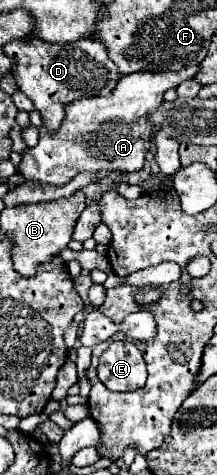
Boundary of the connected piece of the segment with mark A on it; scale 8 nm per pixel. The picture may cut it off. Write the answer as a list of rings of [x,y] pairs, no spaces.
[[[199,65],[183,67],[177,73],[139,71],[123,75],[119,79],[119,87],[111,95],[87,97],[67,105],[67,117],[63,121],[63,127],[55,135],[41,127],[39,145],[23,153],[23,161],[17,167],[17,171],[27,181],[51,185],[65,185],[77,173],[85,171],[139,171],[145,165],[145,153],[151,149],[153,125],[149,121],[149,113],[161,107],[165,91],[177,89],[183,81],[193,79],[197,71]]]

